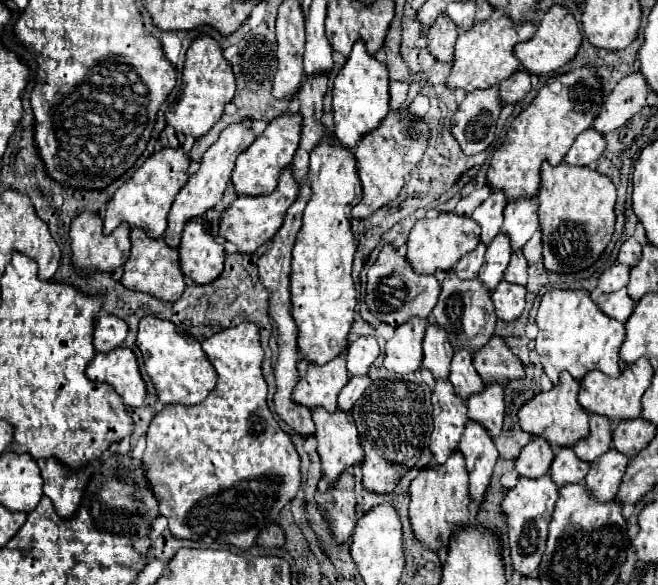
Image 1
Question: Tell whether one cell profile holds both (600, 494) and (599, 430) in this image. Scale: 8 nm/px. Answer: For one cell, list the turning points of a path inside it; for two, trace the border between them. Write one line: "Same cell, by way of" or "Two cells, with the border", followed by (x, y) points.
Two cells, with the border (589, 465), (592, 462), (595, 462), (596, 458), (599, 458), (600, 456), (602, 456), (602, 454), (608, 453), (608, 450), (611, 450), (612, 448)

